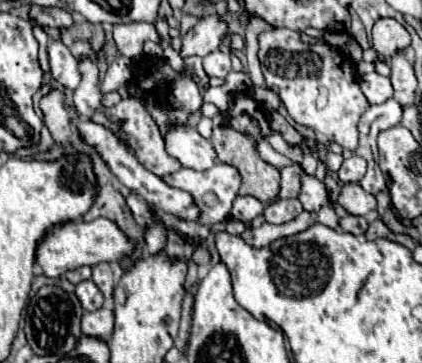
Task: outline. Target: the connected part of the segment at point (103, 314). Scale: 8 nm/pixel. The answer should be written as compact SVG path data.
M108 308L86 312L82 318L82 334L108 342L114 328L114 314Z

